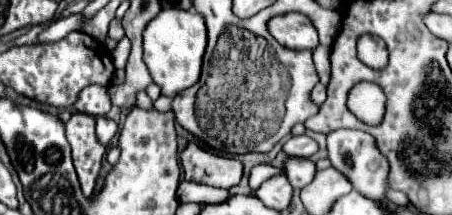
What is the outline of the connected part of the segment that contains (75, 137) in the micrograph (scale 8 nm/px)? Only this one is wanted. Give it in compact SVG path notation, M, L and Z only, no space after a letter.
M74 113L66 123L66 139L72 147L74 167L82 185L82 193L86 197L94 193L94 181L100 173L102 159L106 155L106 147L98 143L94 127L94 119L80 113Z

